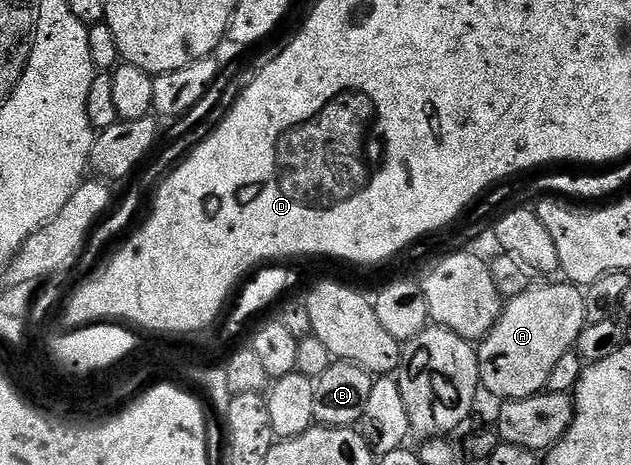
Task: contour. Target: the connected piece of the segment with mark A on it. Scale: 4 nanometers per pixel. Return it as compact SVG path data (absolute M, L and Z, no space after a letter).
M566 281L551 283L548 287L532 286L516 299L510 300L499 312L499 320L493 329L478 344L479 381L484 392L496 395L499 401L514 401L530 395L540 394L549 381L549 373L553 373L553 365L566 352L574 348L587 323L587 314L583 308L583 291L578 286Z

